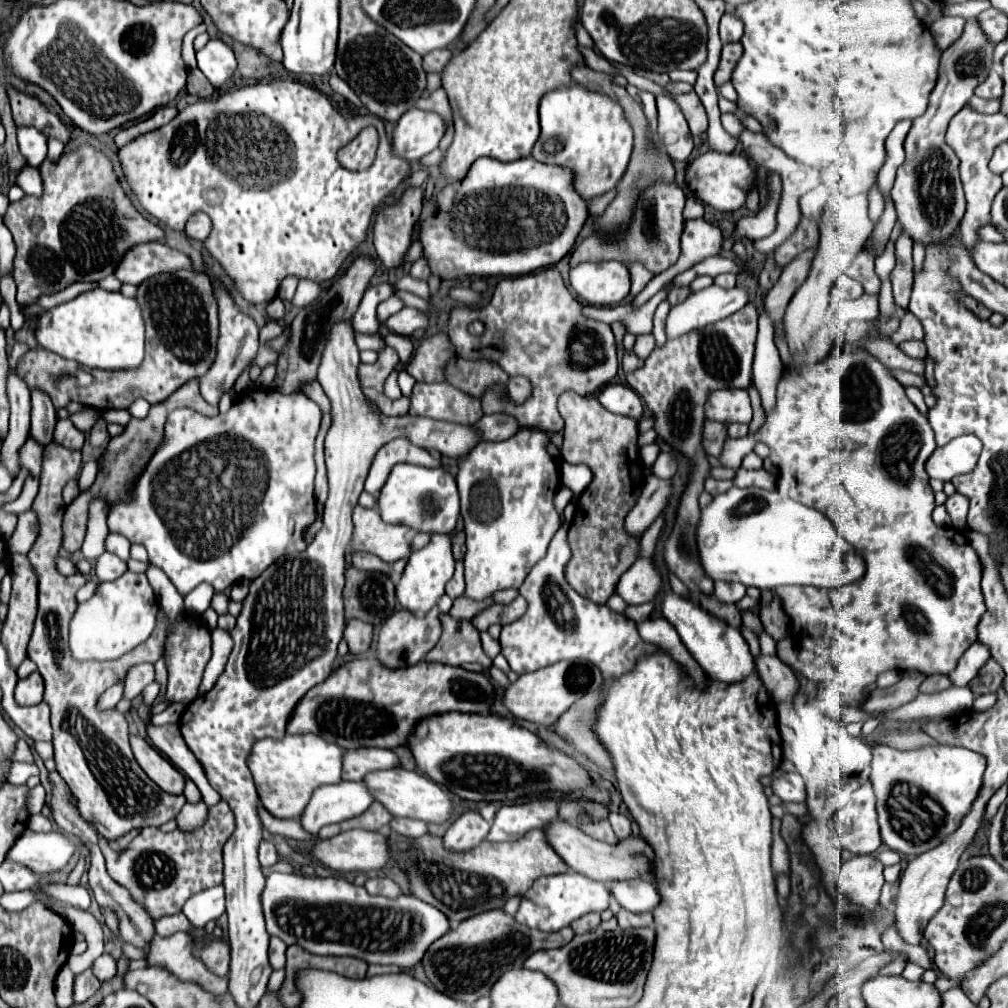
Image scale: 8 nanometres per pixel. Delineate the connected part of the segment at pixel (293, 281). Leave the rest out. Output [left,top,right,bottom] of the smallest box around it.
[279,276,299,302]

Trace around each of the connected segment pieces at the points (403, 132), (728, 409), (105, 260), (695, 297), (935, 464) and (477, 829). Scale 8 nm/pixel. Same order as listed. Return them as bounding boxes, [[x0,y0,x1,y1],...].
[[391,108,445,162],[705,390,753,424],[3,144,165,306],[665,284,749,336],[925,434,981,482],[443,812,489,852]]

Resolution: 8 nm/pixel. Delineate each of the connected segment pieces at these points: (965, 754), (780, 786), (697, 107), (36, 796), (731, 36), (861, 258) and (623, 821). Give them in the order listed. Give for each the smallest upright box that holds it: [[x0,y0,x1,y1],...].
[[869,744,987,856],[773,772,807,802],[673,92,707,136],[29,784,45,814],[719,12,743,44],[849,250,881,294],[609,812,631,838]]

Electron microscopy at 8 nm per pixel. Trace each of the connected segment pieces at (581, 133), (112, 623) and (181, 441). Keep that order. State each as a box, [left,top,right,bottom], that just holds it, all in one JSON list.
[[533,82,633,200],[69,570,157,660],[107,388,319,596]]

